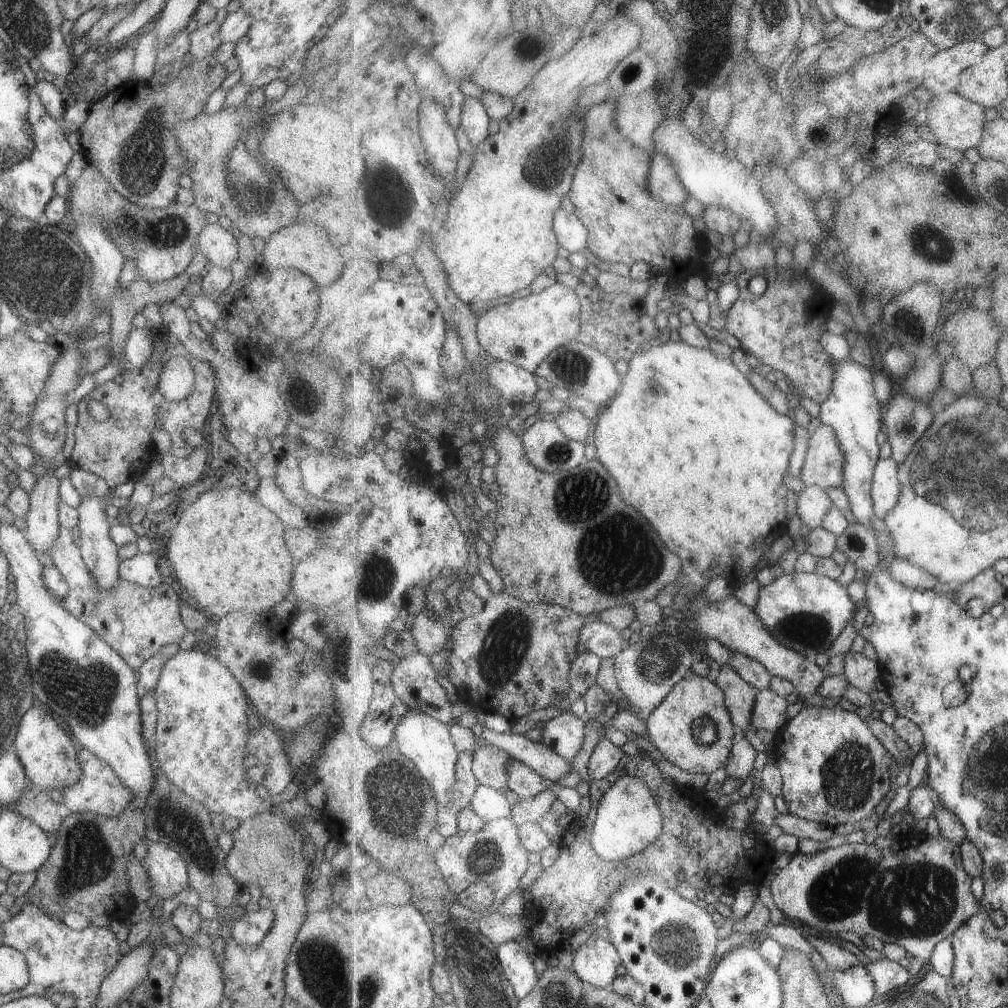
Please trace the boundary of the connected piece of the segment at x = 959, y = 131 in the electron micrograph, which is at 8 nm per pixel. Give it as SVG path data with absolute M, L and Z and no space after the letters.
M953 91L942 95L933 95L927 110L927 124L931 128L932 135L938 139L941 146L959 149L963 153L970 150L970 148L980 148L988 127L986 107L982 104L973 102L959 92Z

